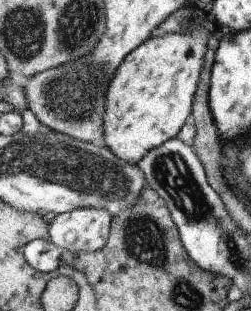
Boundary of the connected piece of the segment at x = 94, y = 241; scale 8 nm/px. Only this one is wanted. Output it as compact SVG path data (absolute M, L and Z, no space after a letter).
M78 208L50 221L50 239L60 250L83 254L102 249L110 237L112 215L105 209Z

